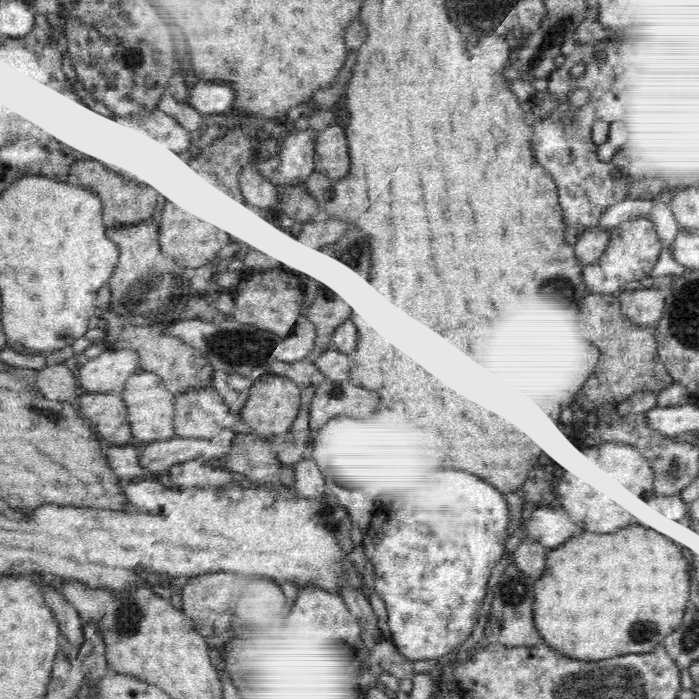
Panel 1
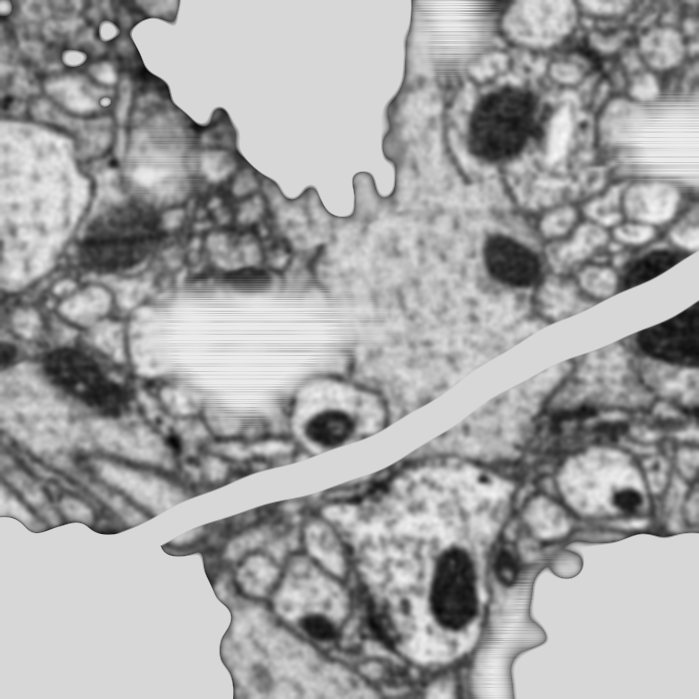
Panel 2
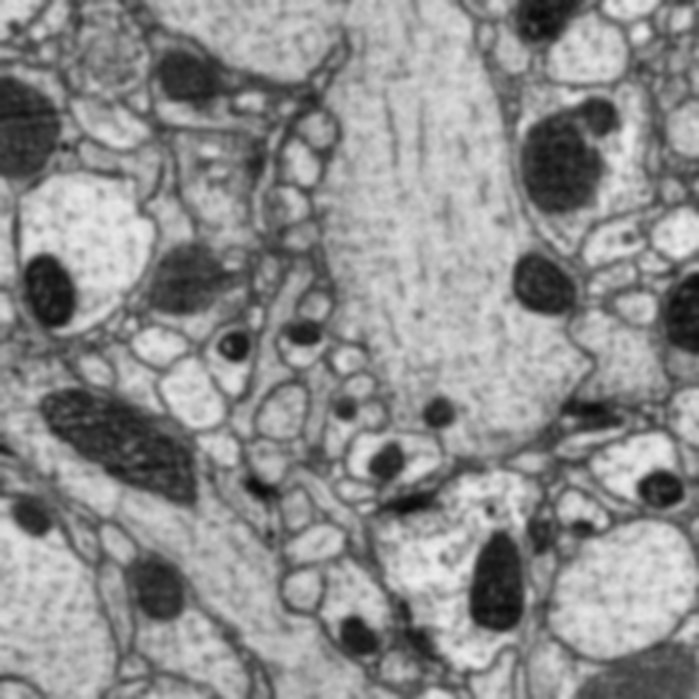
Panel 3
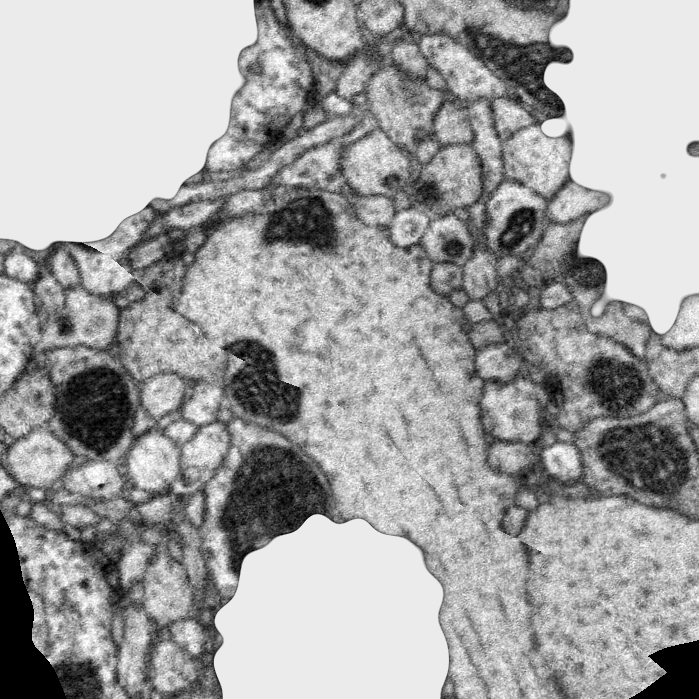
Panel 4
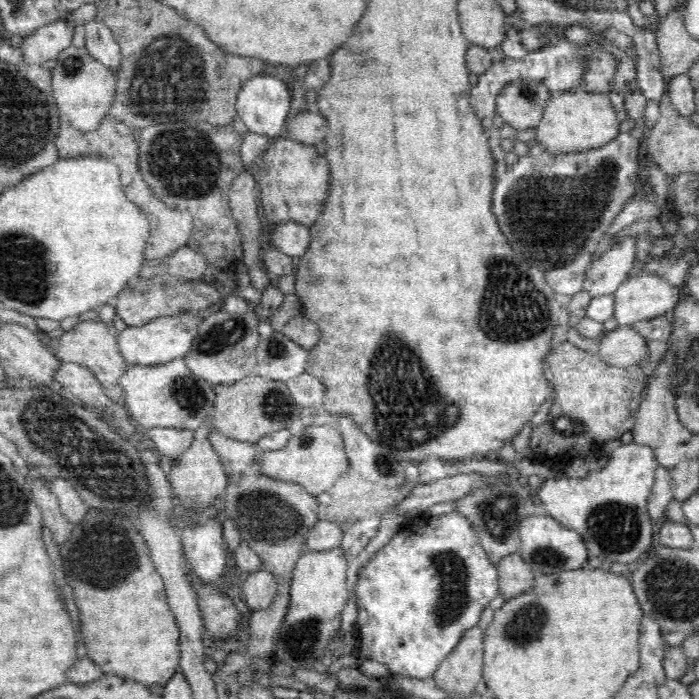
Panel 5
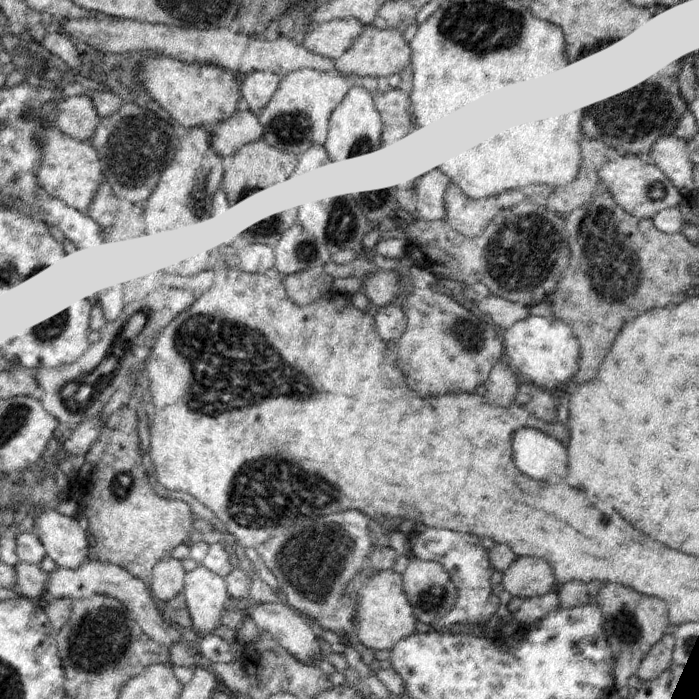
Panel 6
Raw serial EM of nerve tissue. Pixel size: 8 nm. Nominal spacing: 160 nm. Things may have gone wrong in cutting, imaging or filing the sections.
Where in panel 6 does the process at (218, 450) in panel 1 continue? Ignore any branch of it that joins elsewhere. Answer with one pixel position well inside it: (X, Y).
(258, 88)

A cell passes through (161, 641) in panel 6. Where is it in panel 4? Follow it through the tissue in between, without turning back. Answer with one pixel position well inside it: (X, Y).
(90, 320)

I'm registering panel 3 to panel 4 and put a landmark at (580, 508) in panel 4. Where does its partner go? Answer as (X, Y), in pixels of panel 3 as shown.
(259, 54)

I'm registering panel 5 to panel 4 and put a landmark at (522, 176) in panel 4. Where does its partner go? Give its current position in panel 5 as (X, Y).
(190, 386)

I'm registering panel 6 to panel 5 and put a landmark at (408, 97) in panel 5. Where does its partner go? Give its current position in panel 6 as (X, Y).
(491, 487)

